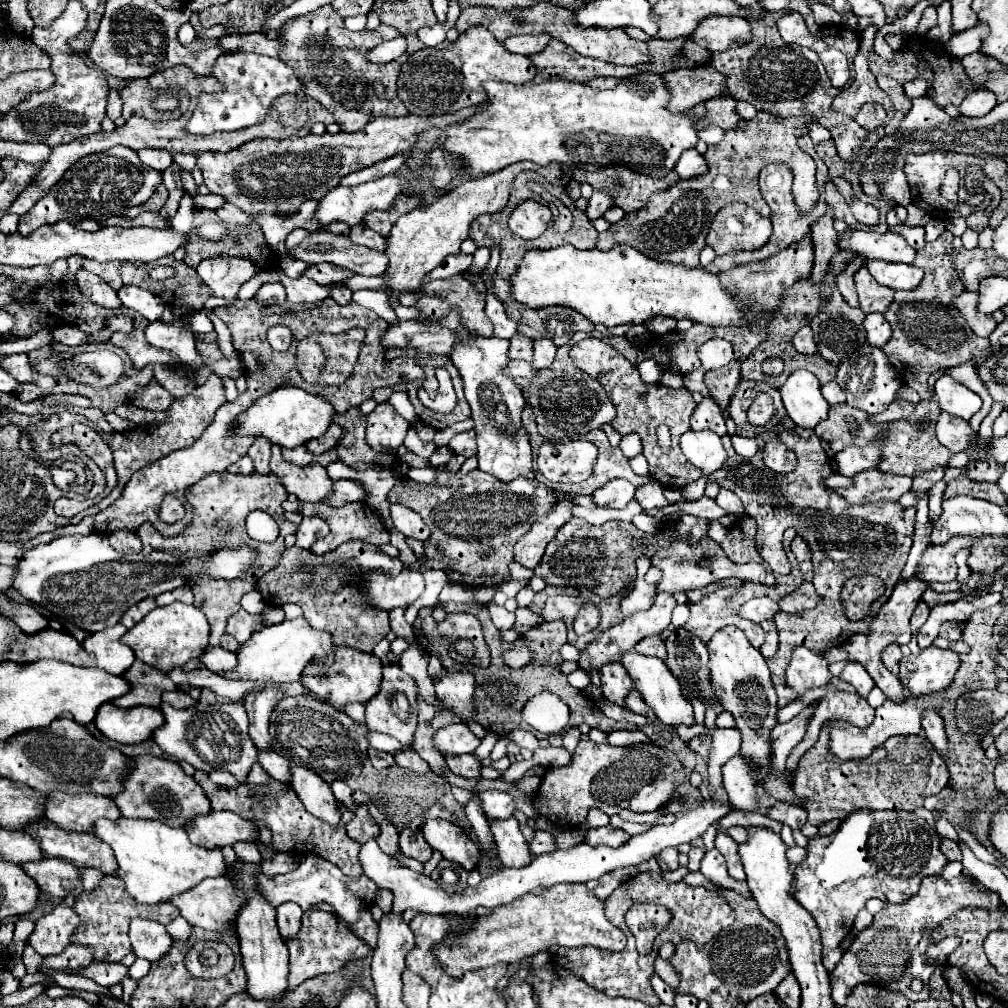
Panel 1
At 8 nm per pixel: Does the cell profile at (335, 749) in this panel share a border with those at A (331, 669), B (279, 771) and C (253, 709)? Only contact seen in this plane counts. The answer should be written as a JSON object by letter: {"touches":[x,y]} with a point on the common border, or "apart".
{"A":{"touches":[333,705]},"B":{"touches":[283,755]},"C":{"touches":[268,722]}}

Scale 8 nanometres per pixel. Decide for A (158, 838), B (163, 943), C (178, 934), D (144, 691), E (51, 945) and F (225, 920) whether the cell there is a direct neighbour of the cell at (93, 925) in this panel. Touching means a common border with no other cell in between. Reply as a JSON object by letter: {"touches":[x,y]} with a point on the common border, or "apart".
{"A":{"touches":[134,898]},"B":{"touches":[141,918]},"C":{"touches":[173,920]},"D":"apart","E":{"touches":[78,924]},"F":{"touches":[176,907]}}

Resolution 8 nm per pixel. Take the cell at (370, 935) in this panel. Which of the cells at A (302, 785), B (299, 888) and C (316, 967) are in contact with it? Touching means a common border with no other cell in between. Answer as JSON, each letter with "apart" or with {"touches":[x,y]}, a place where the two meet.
{"A":"apart","B":{"touches":[358,915]},"C":{"touches":[359,937]}}

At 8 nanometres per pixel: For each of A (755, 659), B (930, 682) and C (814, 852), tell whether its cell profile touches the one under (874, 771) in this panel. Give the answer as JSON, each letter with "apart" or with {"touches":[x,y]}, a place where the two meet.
{"A":{"touches":[797,794]},"B":"apart","C":{"touches":[877,810]}}

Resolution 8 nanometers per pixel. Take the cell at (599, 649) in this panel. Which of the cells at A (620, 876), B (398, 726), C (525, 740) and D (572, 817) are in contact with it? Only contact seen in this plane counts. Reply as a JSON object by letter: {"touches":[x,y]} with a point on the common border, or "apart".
{"A":"apart","B":"apart","C":"apart","D":"apart"}

